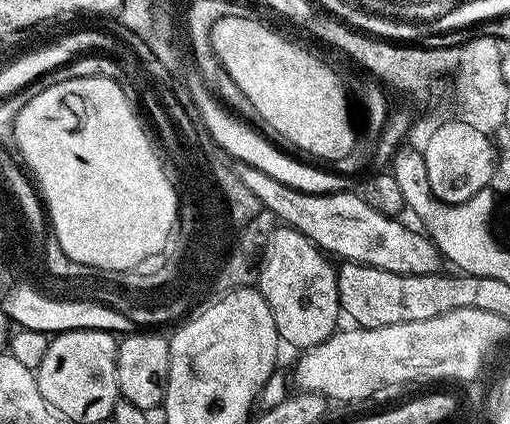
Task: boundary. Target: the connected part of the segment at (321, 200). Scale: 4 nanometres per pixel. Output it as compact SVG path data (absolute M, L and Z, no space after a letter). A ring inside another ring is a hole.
M236 163L234 165L237 177L245 184L246 189L260 202L261 208L271 210L276 221L288 229L300 232L305 238L309 238L312 244L320 252L328 257L340 256L338 259L351 264L373 266L377 270L389 270L399 277L403 275L433 275L444 267L443 255L439 247L431 240L430 236L422 231L414 232L402 224L402 219L394 216L386 216L377 209L369 206L358 191L348 190L333 193L303 193L296 192L291 186L287 186L276 178L271 178L265 173L259 172L251 165Z

